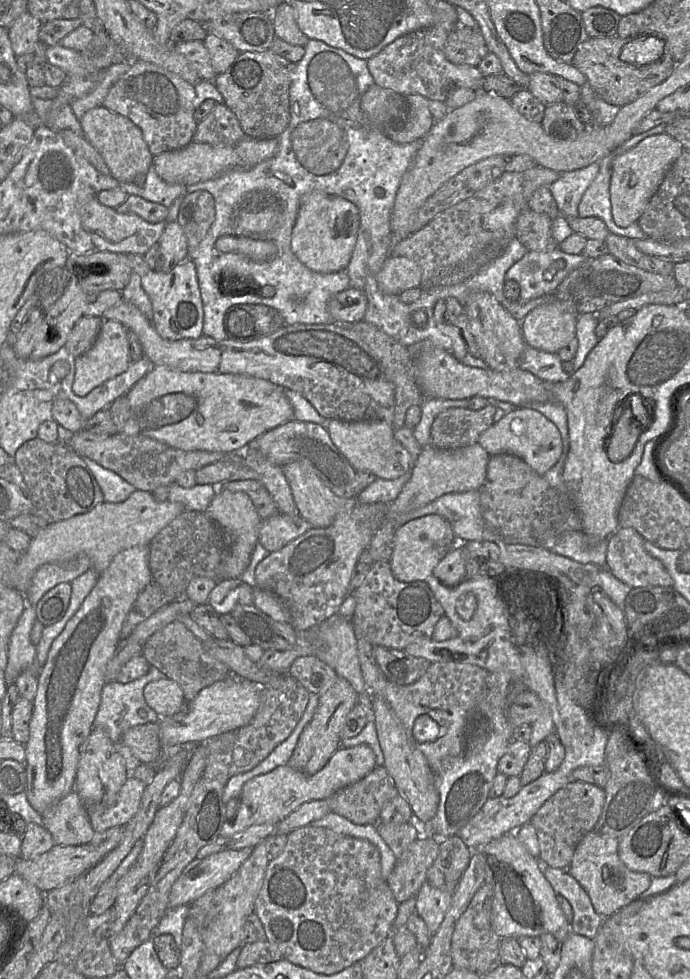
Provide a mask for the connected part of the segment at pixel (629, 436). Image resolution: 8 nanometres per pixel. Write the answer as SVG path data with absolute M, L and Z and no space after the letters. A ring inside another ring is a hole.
M636 406L630 407L621 417L613 441L607 450L609 459L614 463L621 462L632 454L643 433L643 427L640 425L640 410L639 408L635 410L635 408Z

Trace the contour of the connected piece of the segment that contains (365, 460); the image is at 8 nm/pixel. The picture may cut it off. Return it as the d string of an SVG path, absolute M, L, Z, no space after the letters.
M284 389L284 392L293 407L296 420L322 426L328 431L334 445L357 472L368 472L377 477L358 495L358 503L353 506L390 504L398 497L405 484L411 479L414 466L423 450L423 446L414 437L414 429L403 426L393 431L391 426L382 420L357 422L329 420L322 417L300 393L290 389Z

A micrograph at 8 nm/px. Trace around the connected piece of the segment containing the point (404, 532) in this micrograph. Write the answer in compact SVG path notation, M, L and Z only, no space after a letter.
M429 515L412 520L401 526L395 533L392 543L393 552L389 561L391 571L401 582L426 581L456 543L457 539L452 527L443 517Z

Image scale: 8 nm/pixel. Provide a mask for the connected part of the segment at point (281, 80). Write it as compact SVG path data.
M270 50L240 52L228 69L214 79L225 104L236 116L247 138L265 140L277 138L287 128L289 89L295 64Z

